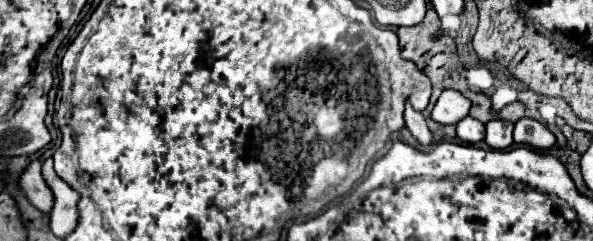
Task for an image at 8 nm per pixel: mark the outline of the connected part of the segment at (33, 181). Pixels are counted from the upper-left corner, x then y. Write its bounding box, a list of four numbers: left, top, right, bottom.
[19,160,53,212]

